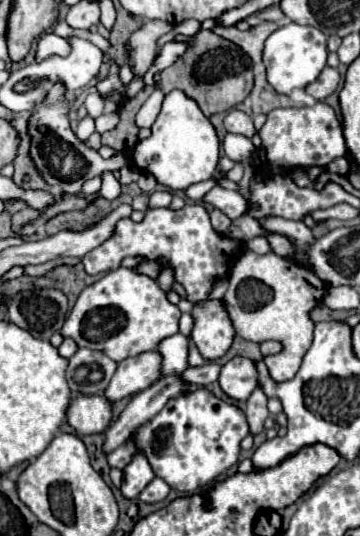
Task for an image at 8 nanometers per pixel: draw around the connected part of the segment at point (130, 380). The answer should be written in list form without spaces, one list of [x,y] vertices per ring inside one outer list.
[[[147,351],[135,357],[129,357],[119,363],[109,387],[105,389],[105,399],[111,403],[117,403],[125,397],[135,395],[137,391],[143,391],[157,379],[157,371],[161,365],[161,355],[157,351]]]

